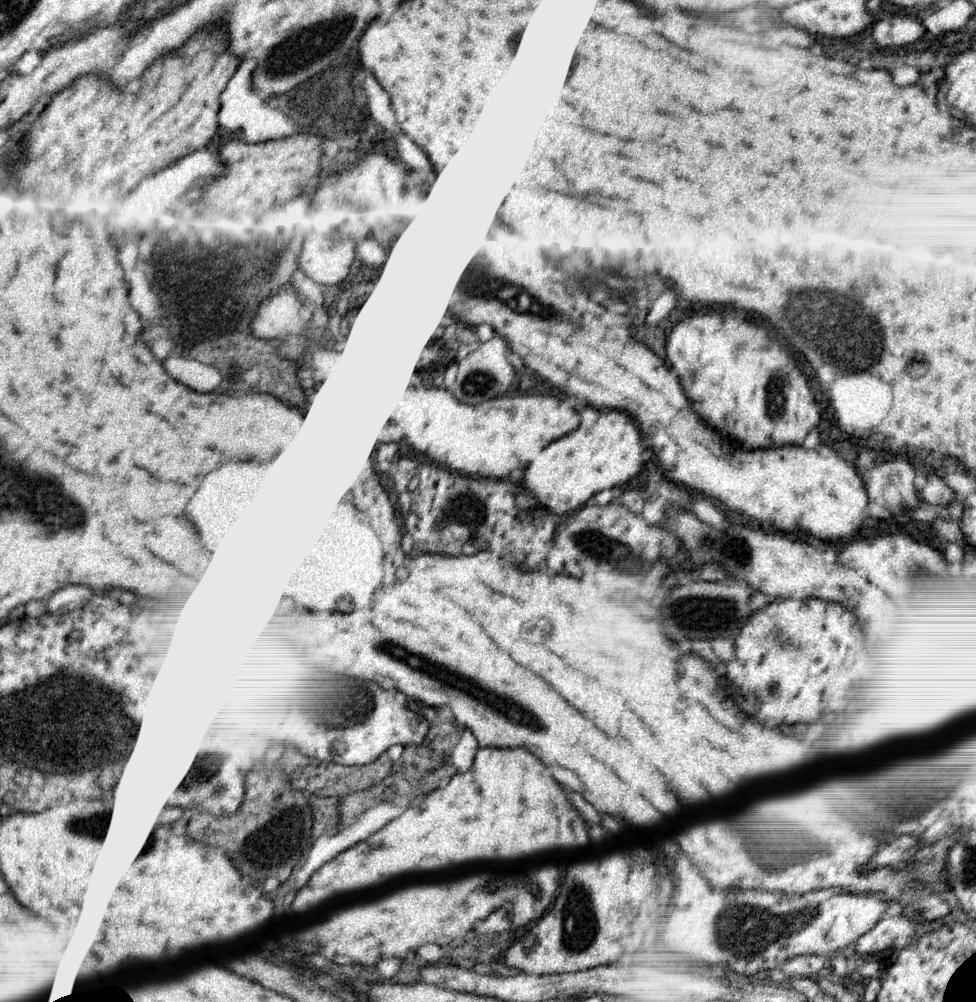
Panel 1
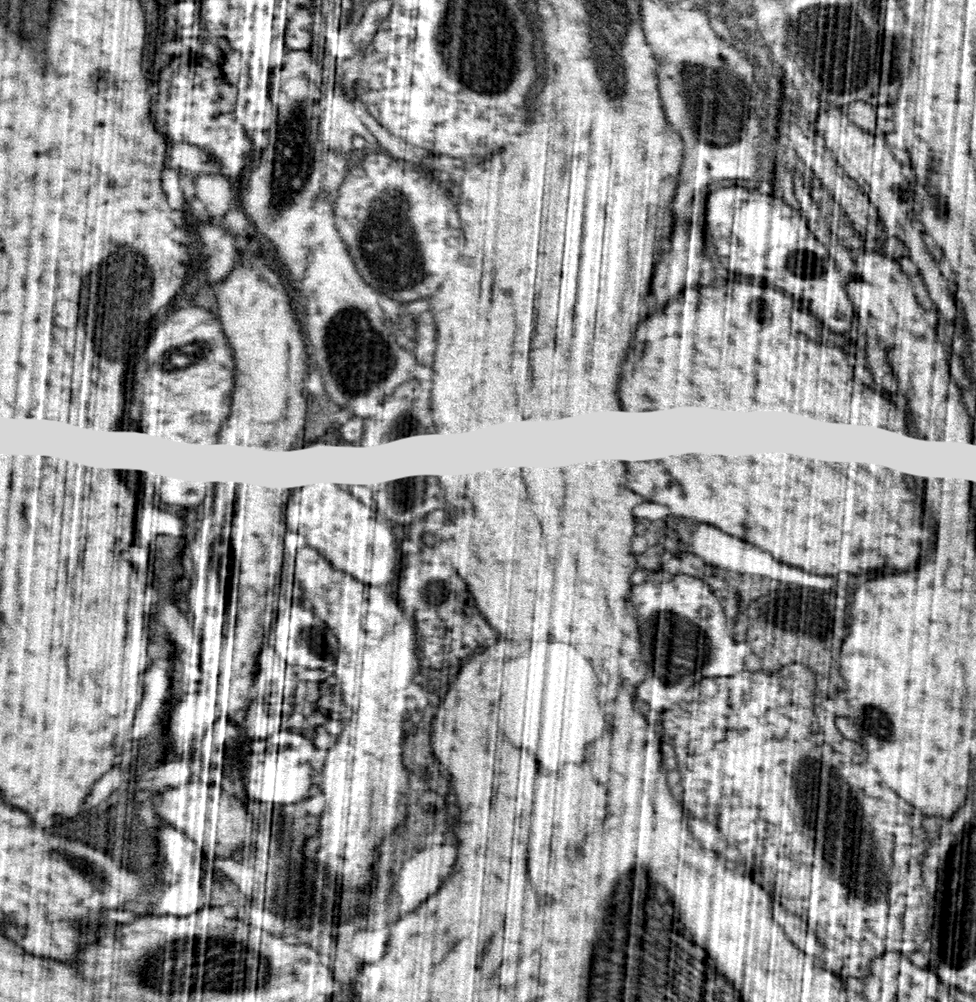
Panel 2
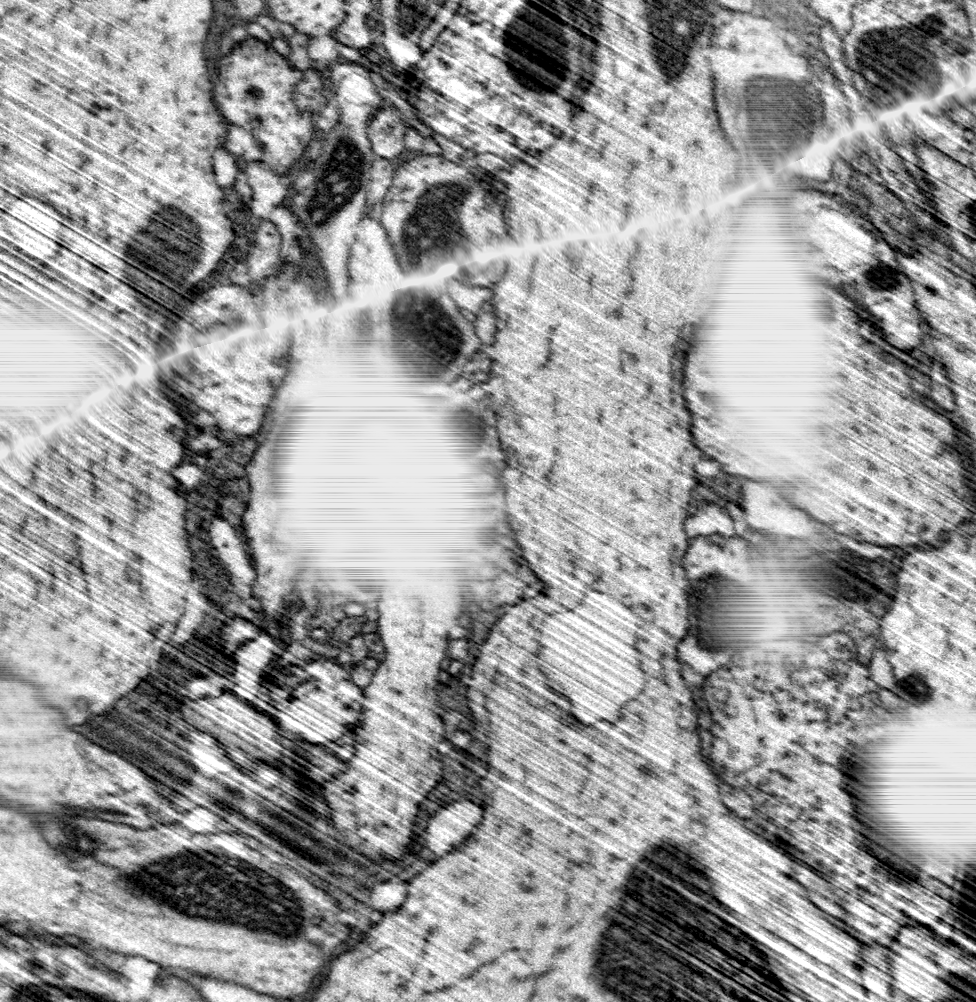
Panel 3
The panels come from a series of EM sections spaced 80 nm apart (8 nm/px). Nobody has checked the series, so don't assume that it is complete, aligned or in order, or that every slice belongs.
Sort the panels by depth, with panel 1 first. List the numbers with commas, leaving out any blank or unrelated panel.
1, 2, 3

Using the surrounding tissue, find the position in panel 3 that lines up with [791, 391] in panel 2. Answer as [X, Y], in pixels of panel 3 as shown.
[860, 403]

